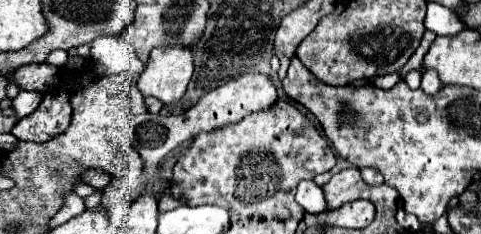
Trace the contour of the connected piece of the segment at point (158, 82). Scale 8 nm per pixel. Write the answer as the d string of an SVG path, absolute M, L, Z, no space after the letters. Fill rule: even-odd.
M156 46L138 78L138 88L144 96L154 96L162 104L172 104L184 96L192 72L192 46Z

